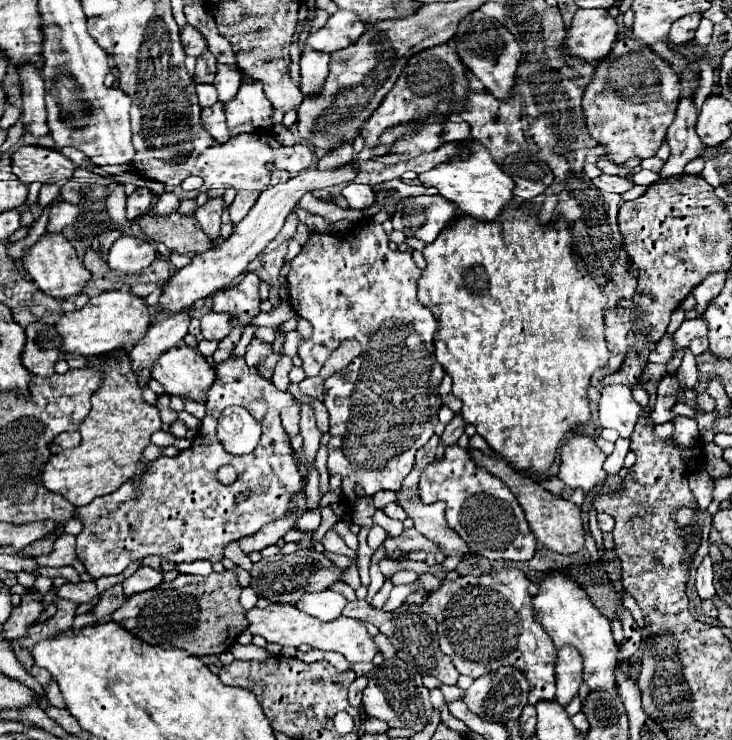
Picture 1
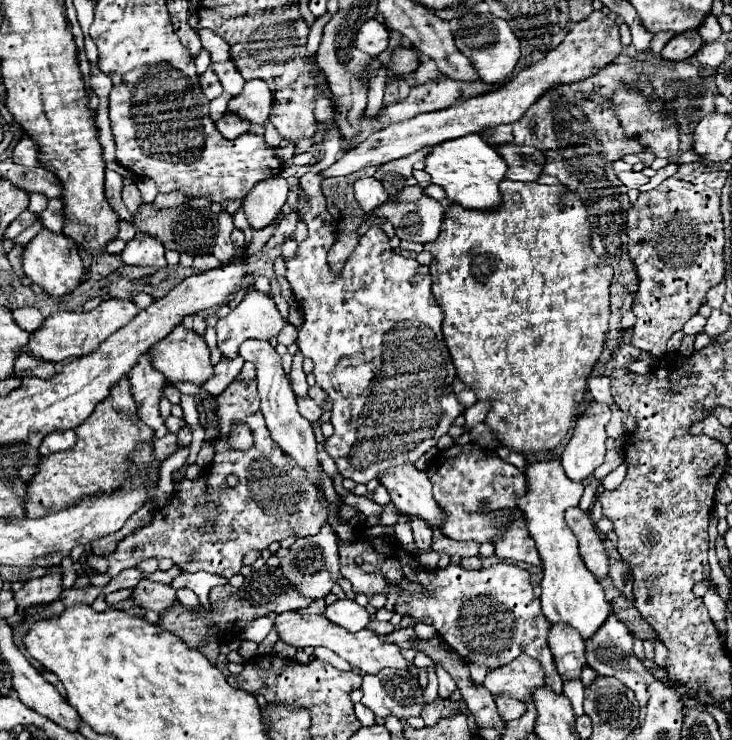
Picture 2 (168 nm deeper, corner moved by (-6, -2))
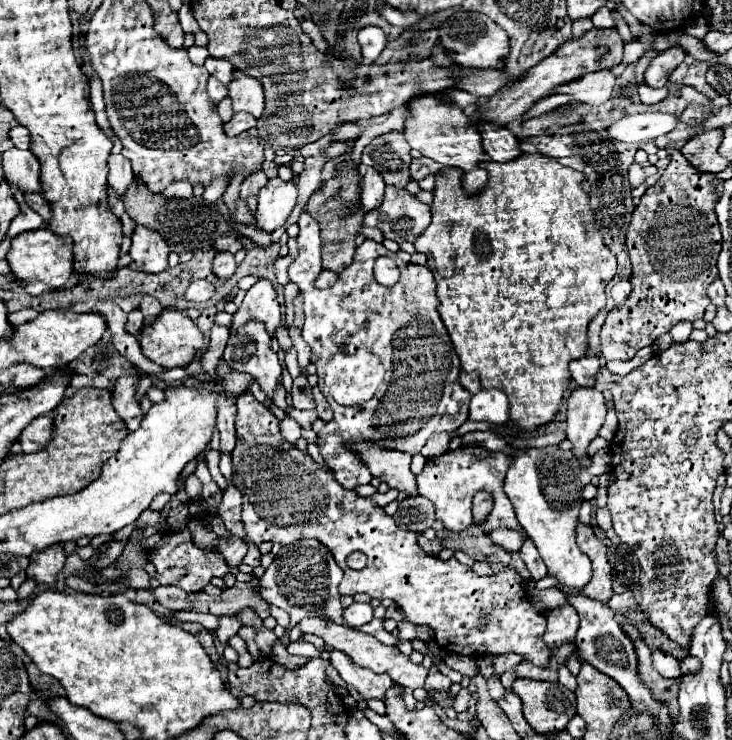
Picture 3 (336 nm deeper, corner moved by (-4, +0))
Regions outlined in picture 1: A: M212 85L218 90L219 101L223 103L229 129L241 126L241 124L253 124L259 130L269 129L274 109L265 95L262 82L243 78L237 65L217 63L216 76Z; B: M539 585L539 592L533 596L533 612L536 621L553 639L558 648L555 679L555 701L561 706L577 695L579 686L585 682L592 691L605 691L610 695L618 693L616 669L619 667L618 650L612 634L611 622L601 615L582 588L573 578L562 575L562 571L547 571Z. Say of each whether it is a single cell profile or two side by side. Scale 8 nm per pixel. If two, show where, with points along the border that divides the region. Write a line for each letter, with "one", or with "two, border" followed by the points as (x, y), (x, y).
A: two, border (243, 78), (236, 94), (223, 103)
B: two, border (558, 648), (561, 646), (573, 646), (578, 651), (582, 660), (581, 676), (584, 681)

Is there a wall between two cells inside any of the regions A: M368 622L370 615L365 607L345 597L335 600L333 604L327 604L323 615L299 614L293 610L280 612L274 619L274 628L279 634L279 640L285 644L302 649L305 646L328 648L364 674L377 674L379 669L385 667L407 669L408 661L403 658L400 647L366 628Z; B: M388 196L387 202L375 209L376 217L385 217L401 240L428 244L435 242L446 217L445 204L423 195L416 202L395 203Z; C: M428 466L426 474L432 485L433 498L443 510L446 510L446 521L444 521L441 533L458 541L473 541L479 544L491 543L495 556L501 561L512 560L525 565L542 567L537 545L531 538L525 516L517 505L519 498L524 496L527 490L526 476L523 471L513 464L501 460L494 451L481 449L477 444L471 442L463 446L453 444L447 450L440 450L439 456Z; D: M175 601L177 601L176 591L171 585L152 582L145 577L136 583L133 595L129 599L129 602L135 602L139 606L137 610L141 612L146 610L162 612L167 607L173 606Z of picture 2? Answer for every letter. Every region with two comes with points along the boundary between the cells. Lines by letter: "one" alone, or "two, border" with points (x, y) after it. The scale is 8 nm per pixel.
A: two, border (323, 614), (334, 623), (351, 631), (365, 628)
B: one
C: one
D: one

